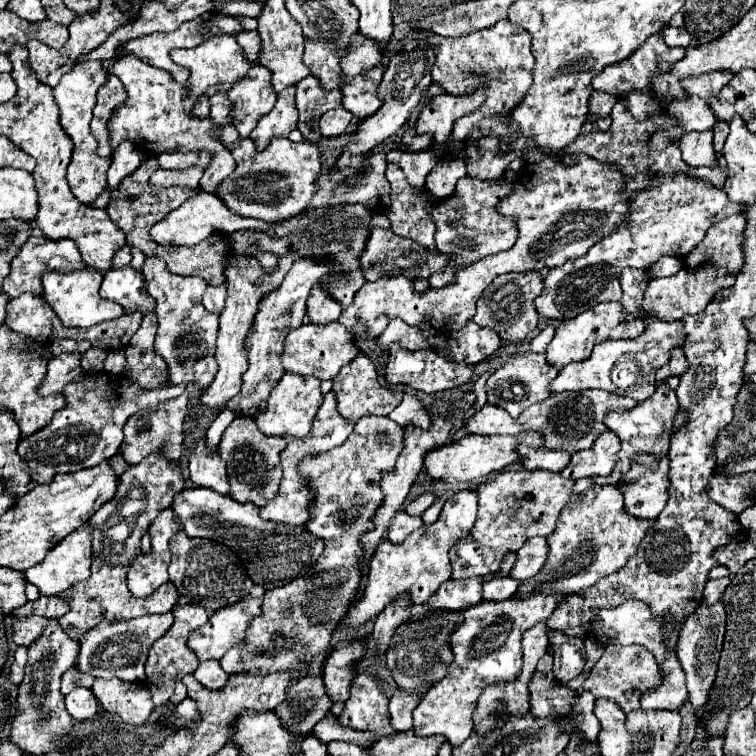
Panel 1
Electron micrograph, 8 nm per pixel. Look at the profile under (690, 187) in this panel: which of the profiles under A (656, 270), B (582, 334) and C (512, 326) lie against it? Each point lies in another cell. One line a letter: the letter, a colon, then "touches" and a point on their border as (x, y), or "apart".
A: touches (662, 256)
B: touches (594, 306)
C: touches (537, 296)

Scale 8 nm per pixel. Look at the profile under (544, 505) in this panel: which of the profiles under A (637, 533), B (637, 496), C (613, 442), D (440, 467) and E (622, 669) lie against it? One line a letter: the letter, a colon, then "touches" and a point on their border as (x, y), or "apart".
A: touches (559, 513)
B: apart
C: touches (566, 477)
D: touches (501, 471)
E: apart

